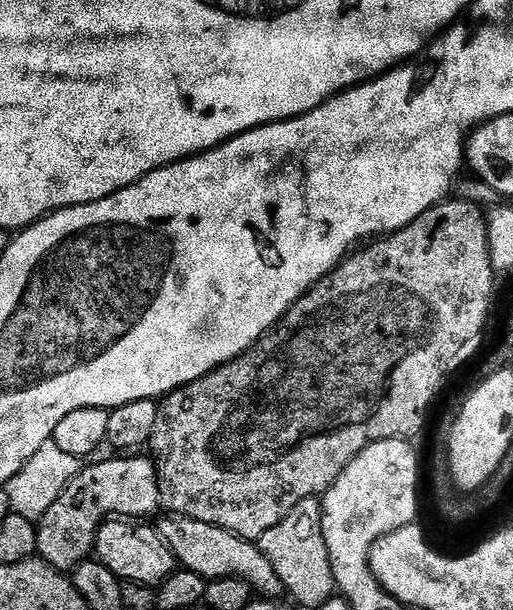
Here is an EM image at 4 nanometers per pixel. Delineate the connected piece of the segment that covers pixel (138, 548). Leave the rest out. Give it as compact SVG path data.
M111 518L98 527L93 551L99 564L108 566L119 580L131 580L141 584L162 584L176 570L174 552L166 544L157 527L145 528L145 523L131 522L126 518Z

